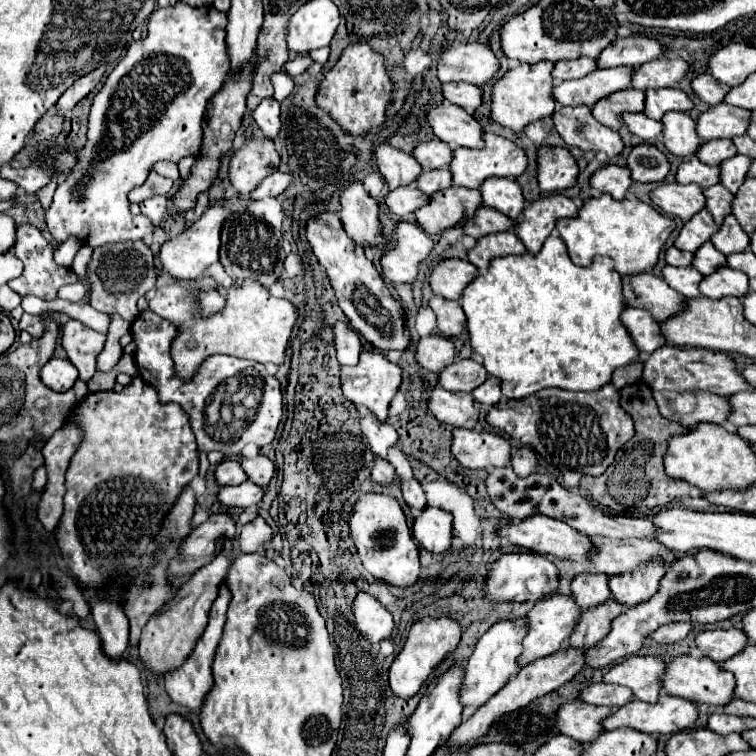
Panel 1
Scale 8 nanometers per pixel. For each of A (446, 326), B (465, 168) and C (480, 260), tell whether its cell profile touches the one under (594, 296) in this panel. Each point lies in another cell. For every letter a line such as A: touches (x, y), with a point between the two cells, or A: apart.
A: touches (464, 315)
B: apart
C: touches (500, 256)

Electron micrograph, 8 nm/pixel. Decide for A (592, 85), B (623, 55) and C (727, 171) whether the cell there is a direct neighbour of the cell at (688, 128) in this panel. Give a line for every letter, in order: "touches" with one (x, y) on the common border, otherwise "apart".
A: apart
B: apart
C: apart

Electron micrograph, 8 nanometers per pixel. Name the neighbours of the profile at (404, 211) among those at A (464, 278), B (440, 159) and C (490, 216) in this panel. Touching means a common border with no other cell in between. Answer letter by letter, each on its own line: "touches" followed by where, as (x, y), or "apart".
A: apart
B: apart
C: apart

